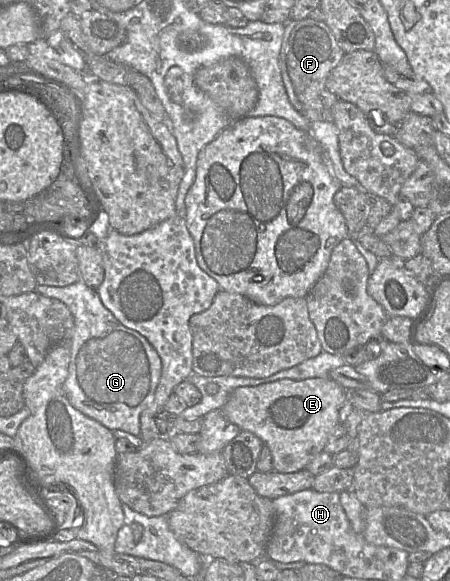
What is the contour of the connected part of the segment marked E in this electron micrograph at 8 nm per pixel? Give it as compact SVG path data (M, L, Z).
M329 377L281 379L236 388L220 410L229 422L262 440L272 454L274 471L295 473L324 451L330 435L340 423L340 410L346 402L347 391Z

